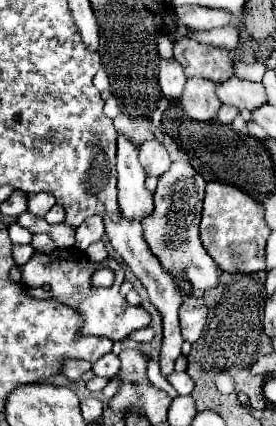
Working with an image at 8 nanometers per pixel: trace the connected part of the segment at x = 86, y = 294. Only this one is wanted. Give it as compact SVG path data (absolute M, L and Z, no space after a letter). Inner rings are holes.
M65 248L65 250L53 250L51 254L39 254L35 252L31 260L21 266L21 284L29 288L39 288L39 286L49 286L51 288L51 298L55 298L61 304L67 304L75 308L83 316L83 328L79 334L95 334L95 336L107 336L111 340L123 340L127 338L133 330L145 328L151 322L151 316L147 314L145 308L141 306L129 306L125 298L119 294L119 286L123 282L125 274L119 262L113 258L107 258L99 264L93 264L85 258L83 252L75 248ZM97 268L111 268L115 274L115 282L111 288L95 288L91 286L91 276Z

